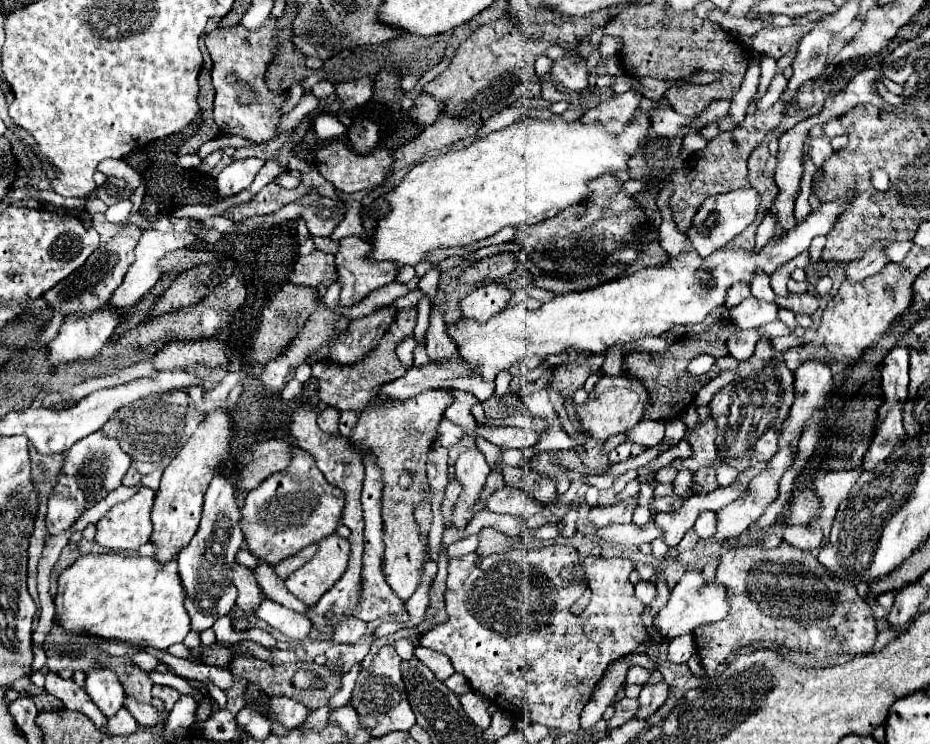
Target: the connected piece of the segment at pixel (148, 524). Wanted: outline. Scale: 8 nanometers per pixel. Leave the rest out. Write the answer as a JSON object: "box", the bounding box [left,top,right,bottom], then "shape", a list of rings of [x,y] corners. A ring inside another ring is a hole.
{"box":[96,486,156,550],"shape":[[[140,486],[138,492],[122,502],[112,506],[106,516],[96,524],[98,544],[110,550],[136,550],[140,544],[146,544],[152,536],[152,504],[156,492],[148,486]]]}

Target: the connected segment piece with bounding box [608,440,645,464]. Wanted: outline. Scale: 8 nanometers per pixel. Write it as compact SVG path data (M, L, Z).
M628 440L628 442L620 444L620 446L616 446L616 448L608 454L608 460L610 460L612 464L616 464L616 462L626 462L626 460L630 460L630 458L636 458L644 448L643 445Z

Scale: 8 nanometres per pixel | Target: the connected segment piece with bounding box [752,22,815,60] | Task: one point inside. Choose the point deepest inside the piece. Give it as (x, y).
(773, 41)

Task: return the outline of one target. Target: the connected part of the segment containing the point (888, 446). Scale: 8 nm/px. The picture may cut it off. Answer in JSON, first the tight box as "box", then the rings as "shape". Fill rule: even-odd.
{"box":[864,402,906,470],"shape":[[[896,402],[886,418],[882,420],[882,426],[878,428],[874,442],[870,446],[870,450],[864,456],[864,468],[866,470],[874,470],[878,462],[886,460],[886,456],[892,454],[892,450],[900,444],[902,436],[906,434],[902,428],[902,414],[904,414],[904,402]]]}

